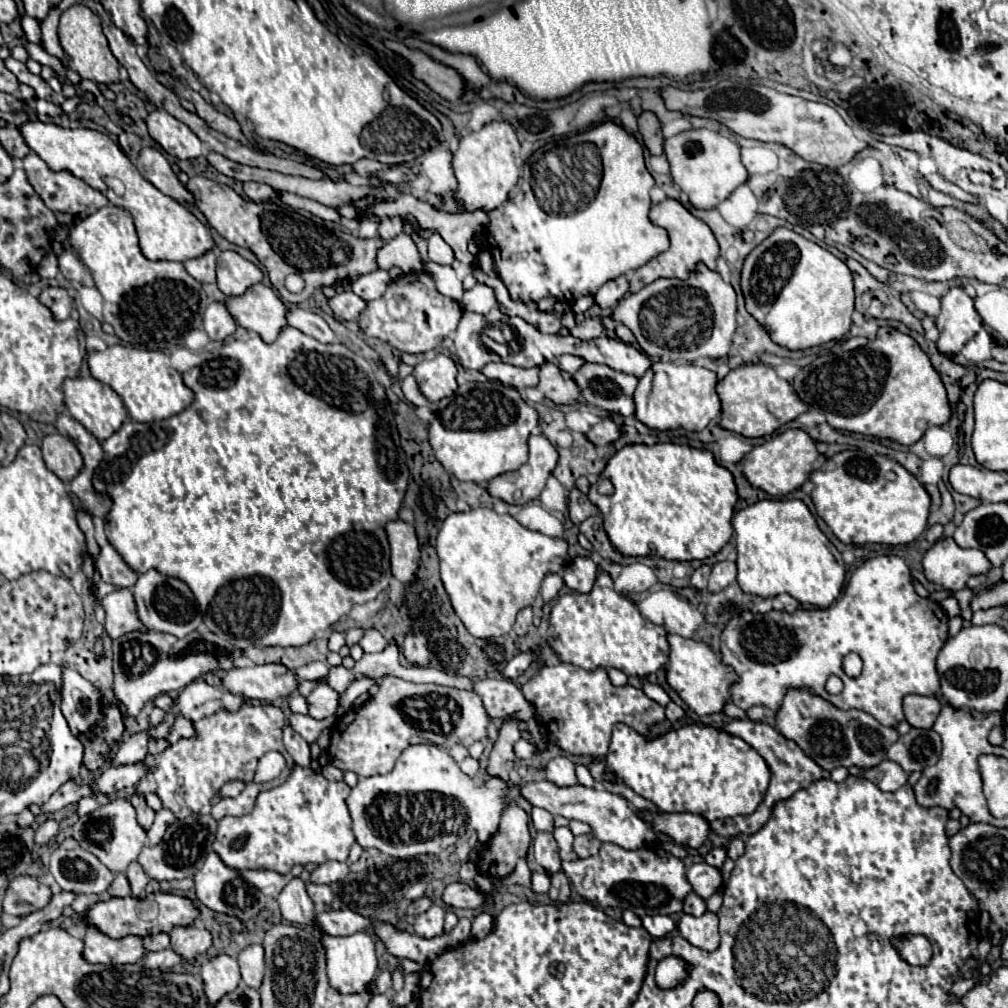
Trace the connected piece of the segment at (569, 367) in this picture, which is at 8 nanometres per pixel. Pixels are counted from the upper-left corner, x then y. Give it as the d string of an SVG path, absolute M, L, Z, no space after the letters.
M563 355L559 361L557 361L557 367L567 371L567 373L573 373L577 371L577 367L581 367L585 361L583 359L577 359L575 355Z

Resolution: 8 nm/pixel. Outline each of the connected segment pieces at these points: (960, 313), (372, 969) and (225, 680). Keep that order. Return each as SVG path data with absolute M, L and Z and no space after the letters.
M951 287L941 297L941 313L935 319L935 325L939 329L939 353L957 355L981 329L981 317L973 307L973 299L967 297L961 287Z
M359 931L347 937L321 937L325 949L327 949L327 975L331 981L331 987L335 987L341 993L357 993L363 991L369 981L377 977L377 955L375 955L375 945L369 933Z
M255 665L243 669L229 669L221 677L223 689L235 695L243 695L253 701L273 703L293 695L297 689L297 677L283 665Z

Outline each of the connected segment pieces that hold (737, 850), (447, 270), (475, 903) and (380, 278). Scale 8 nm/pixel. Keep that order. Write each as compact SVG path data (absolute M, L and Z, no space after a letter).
M734 837L727 846L727 856L736 861L745 851L745 845L740 837Z
M429 261L429 263L423 265L423 271L433 277L435 285L437 285L437 291L439 291L441 295L447 295L447 297L451 297L451 299L455 299L455 301L461 301L463 285L461 285L461 281L457 279L453 267L449 267L449 265L437 265L437 263Z
M451 883L443 891L443 901L449 907L461 907L461 909L475 909L489 901L489 897L481 895L475 887L467 883Z
M377 269L373 271L373 275L363 275L361 279L357 279L351 289L365 301L373 301L373 299L379 299L383 293L385 293L385 287L387 283L391 281L389 273L383 271L383 269Z

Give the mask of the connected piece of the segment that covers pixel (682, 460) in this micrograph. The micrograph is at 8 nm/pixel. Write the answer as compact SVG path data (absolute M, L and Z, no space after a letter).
M655 443L651 447L625 445L607 461L601 477L609 479L615 485L615 493L599 495L597 485L591 485L587 497L595 507L599 507L603 515L603 529L609 541L625 557L657 555L673 561L701 561L721 551L733 535L731 517L737 503L737 489L731 473L725 467L717 465L713 453L709 451L675 443Z

